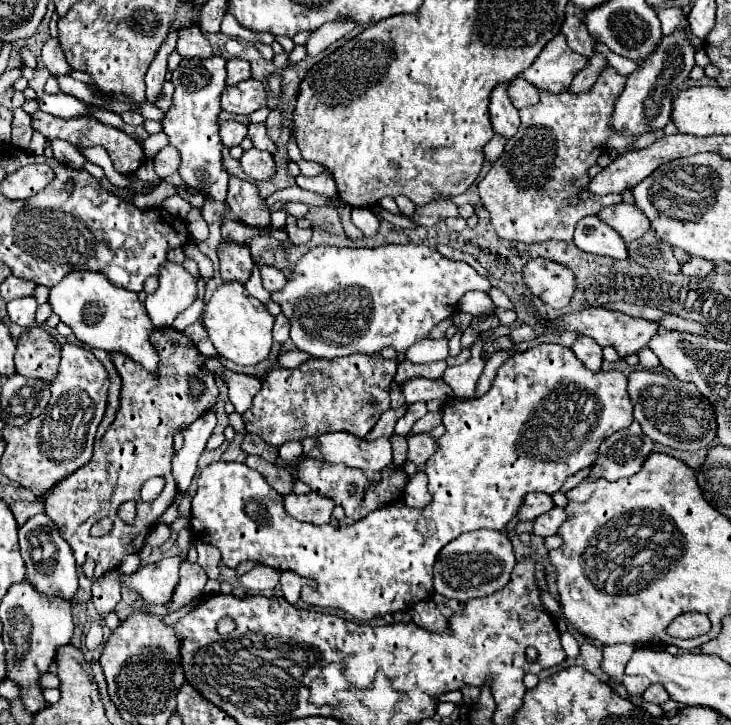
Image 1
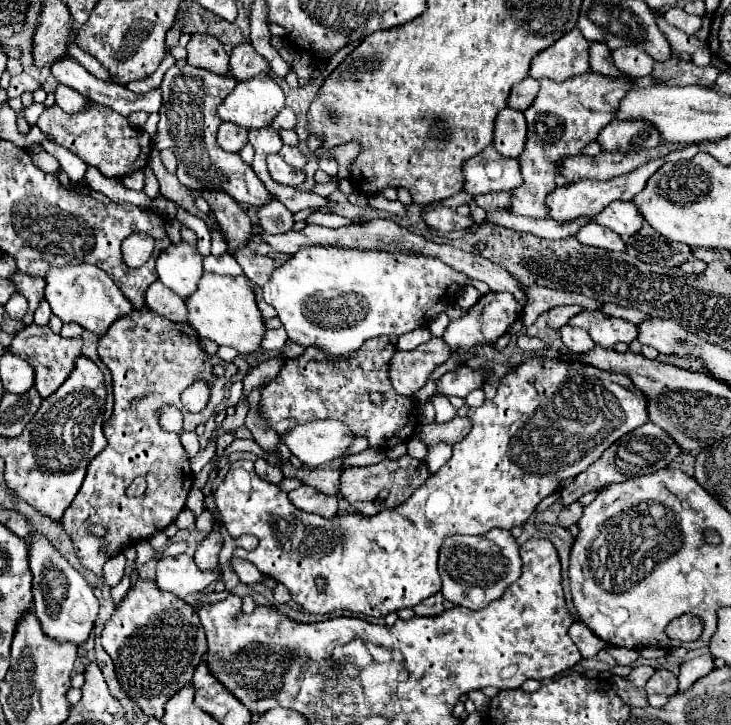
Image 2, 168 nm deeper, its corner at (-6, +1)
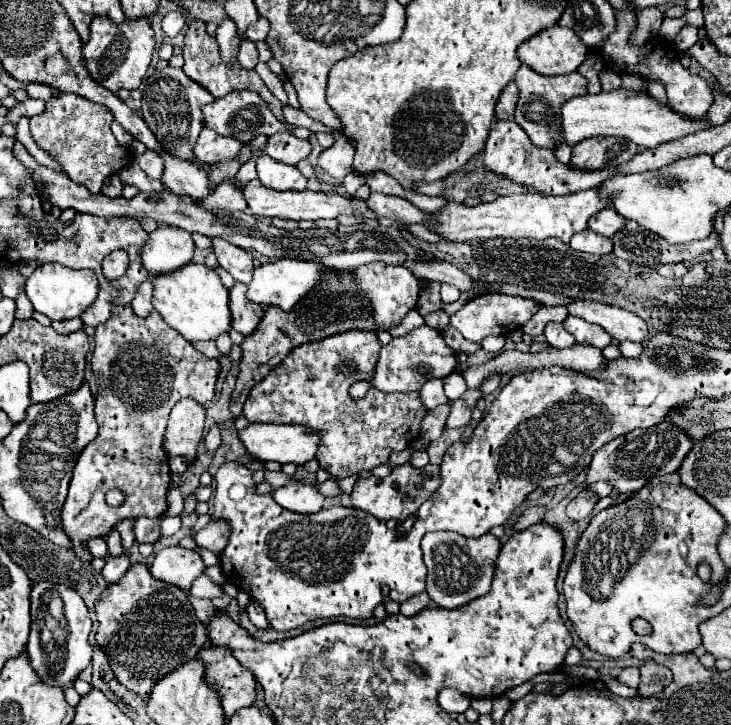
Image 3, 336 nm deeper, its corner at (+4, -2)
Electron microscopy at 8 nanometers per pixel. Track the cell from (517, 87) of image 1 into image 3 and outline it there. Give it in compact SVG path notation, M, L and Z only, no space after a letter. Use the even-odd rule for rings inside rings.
M508 83L496 103L496 119L512 119L514 117L514 109L518 103L518 87L514 83Z

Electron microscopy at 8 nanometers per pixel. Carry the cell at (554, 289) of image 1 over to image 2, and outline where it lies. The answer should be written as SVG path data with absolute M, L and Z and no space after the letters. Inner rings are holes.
M556 306L550 310L550 316L548 316L548 324L552 328L562 328L574 314L582 312L580 306Z

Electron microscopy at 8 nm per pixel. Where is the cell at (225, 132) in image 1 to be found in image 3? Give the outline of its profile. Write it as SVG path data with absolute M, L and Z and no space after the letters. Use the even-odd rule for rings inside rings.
M202 129L196 145L194 145L194 159L200 163L218 163L226 159L234 159L234 155L240 151L242 143L236 139L228 139L222 135L216 135L210 129Z

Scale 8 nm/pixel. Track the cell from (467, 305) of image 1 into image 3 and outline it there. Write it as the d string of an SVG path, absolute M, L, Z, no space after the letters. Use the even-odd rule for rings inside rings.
M442 283L442 289L440 289L440 295L442 295L442 303L454 303L460 299L460 291L448 283Z

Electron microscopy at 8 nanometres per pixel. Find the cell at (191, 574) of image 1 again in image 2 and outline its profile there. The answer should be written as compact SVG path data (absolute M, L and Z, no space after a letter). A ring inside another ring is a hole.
M210 532L198 546L194 554L194 562L202 570L214 570L218 566L218 554L222 550L222 534L220 532Z

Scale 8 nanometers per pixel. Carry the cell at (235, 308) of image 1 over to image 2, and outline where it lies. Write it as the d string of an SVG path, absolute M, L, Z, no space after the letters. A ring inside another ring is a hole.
M204 272L198 290L186 300L188 324L202 336L216 344L232 346L240 356L250 356L260 350L266 332L264 316L256 304L254 290L246 276L216 276Z

